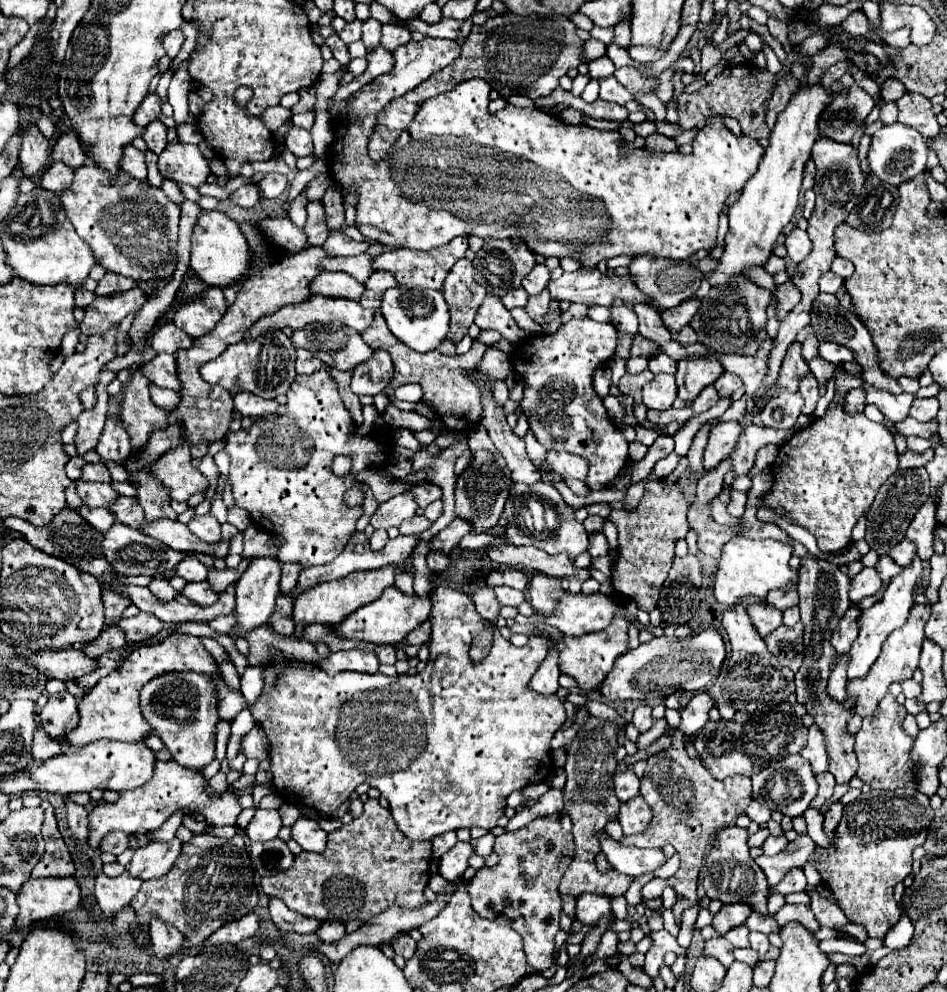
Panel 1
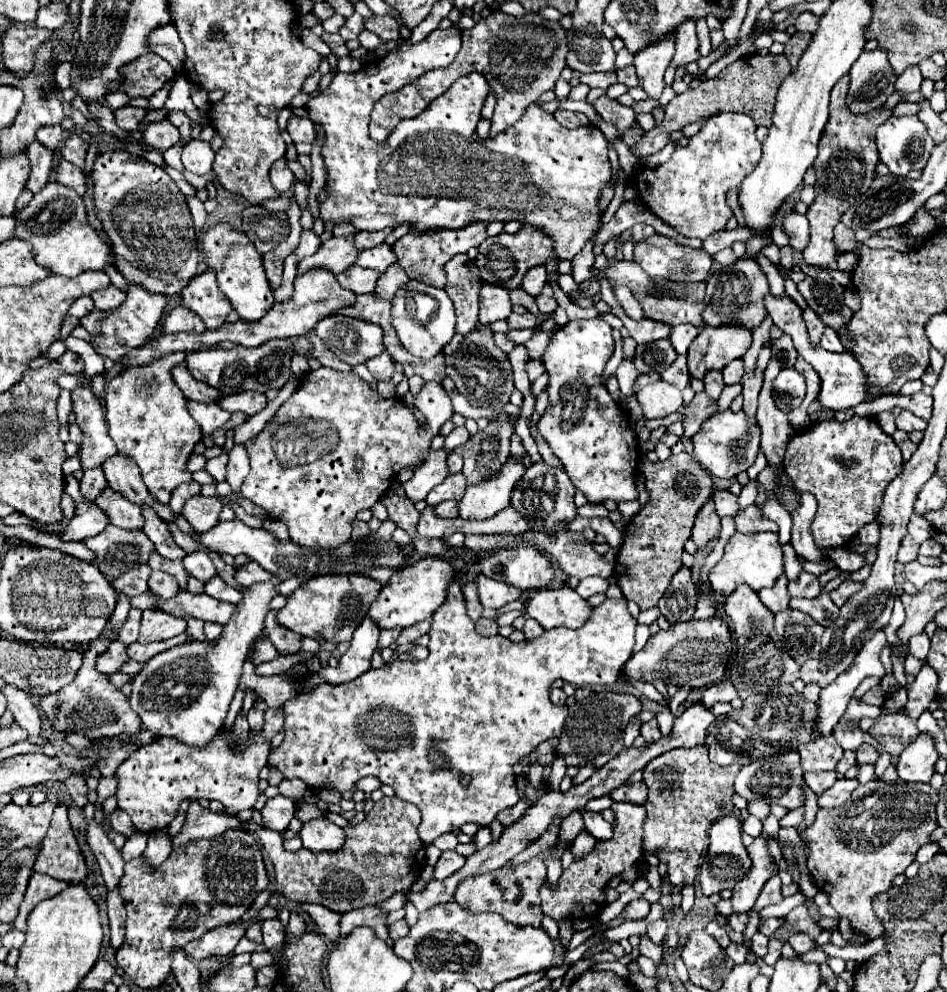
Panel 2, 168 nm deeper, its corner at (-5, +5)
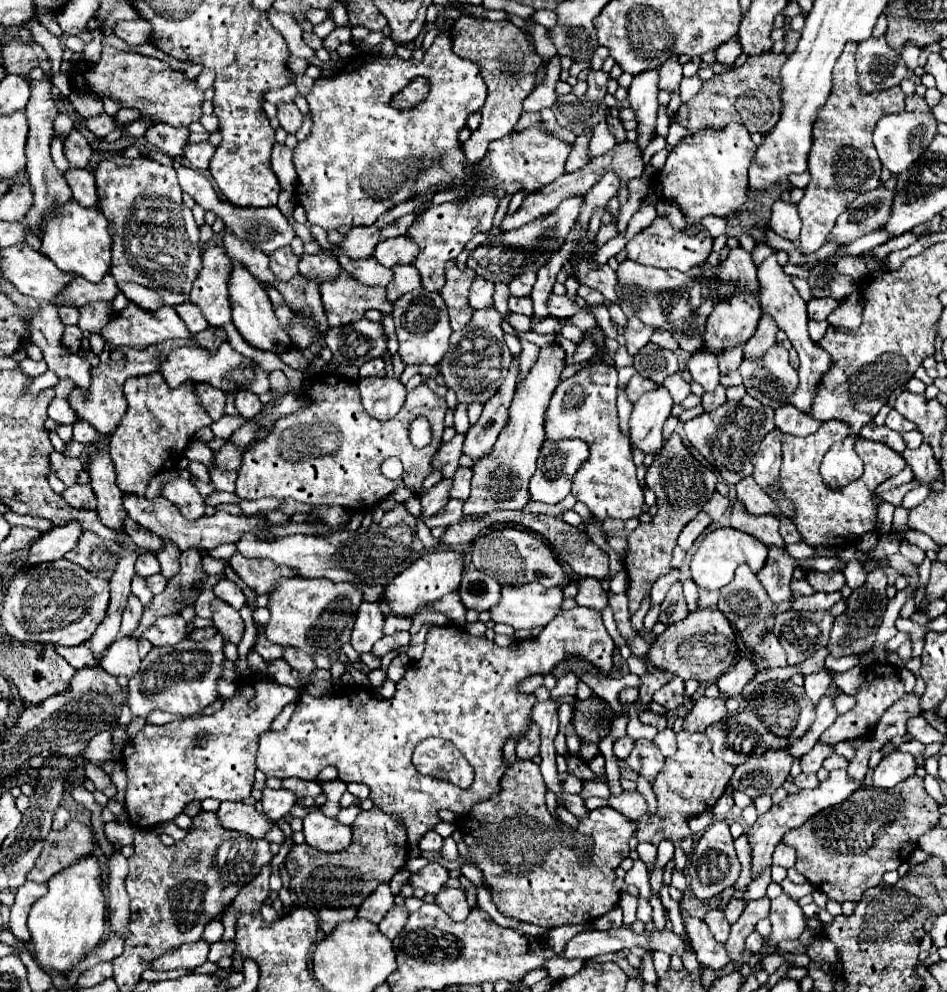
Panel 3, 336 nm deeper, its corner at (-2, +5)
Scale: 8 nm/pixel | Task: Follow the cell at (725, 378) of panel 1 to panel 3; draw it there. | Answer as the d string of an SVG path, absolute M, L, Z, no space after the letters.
M732 348L732 352L724 352L724 356L718 356L718 362L722 374L738 370L738 366L742 364L742 348Z

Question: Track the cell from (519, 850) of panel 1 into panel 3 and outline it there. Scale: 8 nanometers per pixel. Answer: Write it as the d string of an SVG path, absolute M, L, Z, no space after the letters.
M462 888L440 890L436 894L436 904L440 908L444 908L444 912L448 912L448 916L452 916L452 920L456 920L456 922L466 920L466 916L472 912L472 906L468 904L466 892Z

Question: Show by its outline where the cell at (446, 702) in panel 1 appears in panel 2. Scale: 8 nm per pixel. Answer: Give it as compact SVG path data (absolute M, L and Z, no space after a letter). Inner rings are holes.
M453 582L449 586L449 594L445 598L445 602L437 608L437 612L433 614L433 621L431 624L431 630L429 630L429 656L421 662L403 662L403 660L395 660L391 666L383 666L379 670L369 670L365 672L363 676L359 676L359 680L353 680L353 682L347 682L347 684L339 684L339 686L333 686L333 684L319 684L315 686L311 692L305 692L305 694L297 694L295 698L287 700L283 704L283 710L285 710L285 738L281 742L281 746L272 750L268 756L268 765L274 767L285 778L301 778L307 782L307 786L311 788L319 788L319 786L325 786L325 784L331 784L335 786L339 792L343 790L351 790L355 786L357 780L365 778L367 774L371 776L377 776L381 780L381 784L389 784L393 790L395 790L395 796L405 800L405 802L411 802L415 804L421 814L423 814L423 820L419 824L419 838L423 840L423 844L431 844L437 836L445 834L445 832L453 832L457 830L461 824L467 824L467 822L475 822L479 826L489 826L497 812L505 810L505 808L513 808L517 802L519 802L519 794L517 794L517 784L515 784L515 774L513 774L513 764L517 760L521 760L523 756L529 756L531 750L535 750L543 740L549 740L553 736L559 736L561 730L563 730L563 722L565 722L565 716L567 716L567 708L565 706L555 706L551 704L549 700L549 690L551 690L551 684L561 678L561 680L571 682L575 687L591 686L591 684L613 684L619 680L619 670L623 668L623 664L629 660L631 656L631 650L633 650L633 644L635 644L635 626L637 622L631 618L629 610L627 610L627 602L617 602L617 600L605 600L603 604L595 606L593 608L593 614L591 614L591 620L587 620L587 624L583 624L581 628L553 628L553 630L545 630L539 638L535 640L523 640L519 644L511 642L509 638L503 638L503 636L479 636L475 632L475 626L471 622L471 618L467 616L467 610L465 610L465 602L463 602L463 592L461 592L461 586L457 582ZM435 748L443 754L447 754L447 758L451 760L451 770L435 770L429 760L427 760L427 752ZM459 774L469 774L471 776L471 784L467 788L461 786L459 782Z

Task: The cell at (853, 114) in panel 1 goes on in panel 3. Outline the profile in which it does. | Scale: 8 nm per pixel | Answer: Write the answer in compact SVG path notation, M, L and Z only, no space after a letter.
M884 36L878 40L868 38L864 40L864 44L858 44L856 70L858 86L866 94L894 88L904 78L912 78L912 72L906 68L904 60L896 56L892 48L888 48Z

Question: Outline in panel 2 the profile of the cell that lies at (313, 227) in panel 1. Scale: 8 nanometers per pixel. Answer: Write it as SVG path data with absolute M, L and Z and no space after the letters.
M313 230L303 232L303 234L301 234L301 242L299 242L297 250L295 250L297 262L299 262L299 260L303 260L305 256L315 254L315 252L317 252L317 248L319 248L319 244L321 244L321 240L319 240L319 236L317 236Z

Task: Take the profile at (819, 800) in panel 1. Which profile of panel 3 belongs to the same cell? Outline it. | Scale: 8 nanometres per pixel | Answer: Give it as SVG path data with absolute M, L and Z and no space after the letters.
M800 774L798 778L794 778L794 784L798 788L818 788L820 786L820 780L816 778L816 774Z

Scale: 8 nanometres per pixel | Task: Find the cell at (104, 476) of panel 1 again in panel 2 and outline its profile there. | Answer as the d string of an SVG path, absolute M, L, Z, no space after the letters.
M93 468L93 470L85 470L81 482L79 482L81 494L87 502L95 502L95 496L99 496L99 492L103 492L103 488L107 488L107 480L103 476L101 468Z

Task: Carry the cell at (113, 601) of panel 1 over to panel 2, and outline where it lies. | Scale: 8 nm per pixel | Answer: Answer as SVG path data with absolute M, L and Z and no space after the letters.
M139 564L139 568L133 568L131 572L119 576L113 586L117 594L127 594L129 598L147 592L147 578L151 574L151 568L147 564Z

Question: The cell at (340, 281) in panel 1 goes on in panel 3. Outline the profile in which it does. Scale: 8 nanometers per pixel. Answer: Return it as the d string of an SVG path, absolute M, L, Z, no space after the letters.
M340 256L340 266L344 272L348 272L354 280L358 280L362 286L386 286L392 280L392 270L376 264L376 260L348 260L346 256Z

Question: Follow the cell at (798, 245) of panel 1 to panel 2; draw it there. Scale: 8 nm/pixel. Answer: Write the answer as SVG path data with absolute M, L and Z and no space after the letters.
M789 212L783 218L783 232L791 238L791 248L797 252L803 252L803 248L809 242L809 222L803 214L797 212Z

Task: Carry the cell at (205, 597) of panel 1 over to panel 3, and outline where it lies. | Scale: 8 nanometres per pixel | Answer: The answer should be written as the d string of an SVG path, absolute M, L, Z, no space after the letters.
M220 578L220 580L216 582L214 594L216 594L216 598L224 600L226 604L230 604L230 606L236 608L236 610L240 610L240 608L246 604L246 598L244 598L242 590L240 590L234 582L230 582L230 580L226 580L226 578Z

